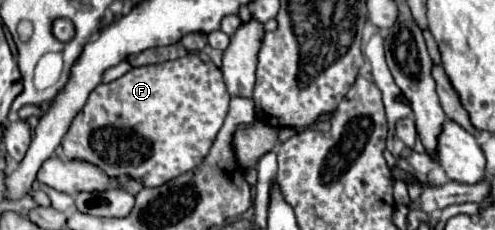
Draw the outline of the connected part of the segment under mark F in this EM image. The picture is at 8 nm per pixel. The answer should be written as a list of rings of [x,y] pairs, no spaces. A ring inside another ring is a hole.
[[[188,53],[176,61],[134,67],[116,81],[100,83],[90,93],[84,109],[74,117],[64,135],[62,149],[68,159],[92,161],[110,177],[130,175],[132,179],[142,181],[144,187],[156,187],[200,165],[224,123],[228,103],[230,93],[222,81],[222,71],[212,61],[202,61],[196,53]]]

